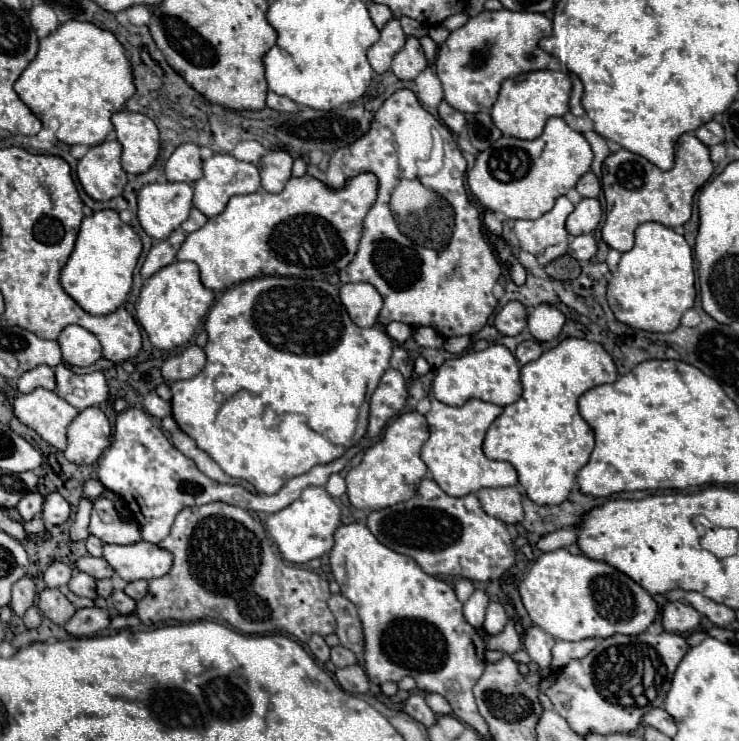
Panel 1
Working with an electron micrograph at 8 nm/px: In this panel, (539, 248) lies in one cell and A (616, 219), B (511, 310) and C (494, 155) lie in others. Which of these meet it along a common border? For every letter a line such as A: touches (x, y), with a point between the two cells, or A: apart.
A: apart
B: apart
C: touches (542, 214)

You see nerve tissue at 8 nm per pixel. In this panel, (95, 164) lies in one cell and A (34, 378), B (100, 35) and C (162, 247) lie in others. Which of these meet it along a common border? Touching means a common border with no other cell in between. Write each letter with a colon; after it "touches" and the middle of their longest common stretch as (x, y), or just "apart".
A: apart
B: touches (99, 143)
C: apart

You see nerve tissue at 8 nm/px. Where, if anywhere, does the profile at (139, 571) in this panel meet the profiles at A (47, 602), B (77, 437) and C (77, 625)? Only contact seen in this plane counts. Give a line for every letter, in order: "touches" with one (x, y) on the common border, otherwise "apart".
A: apart
B: apart
C: apart

